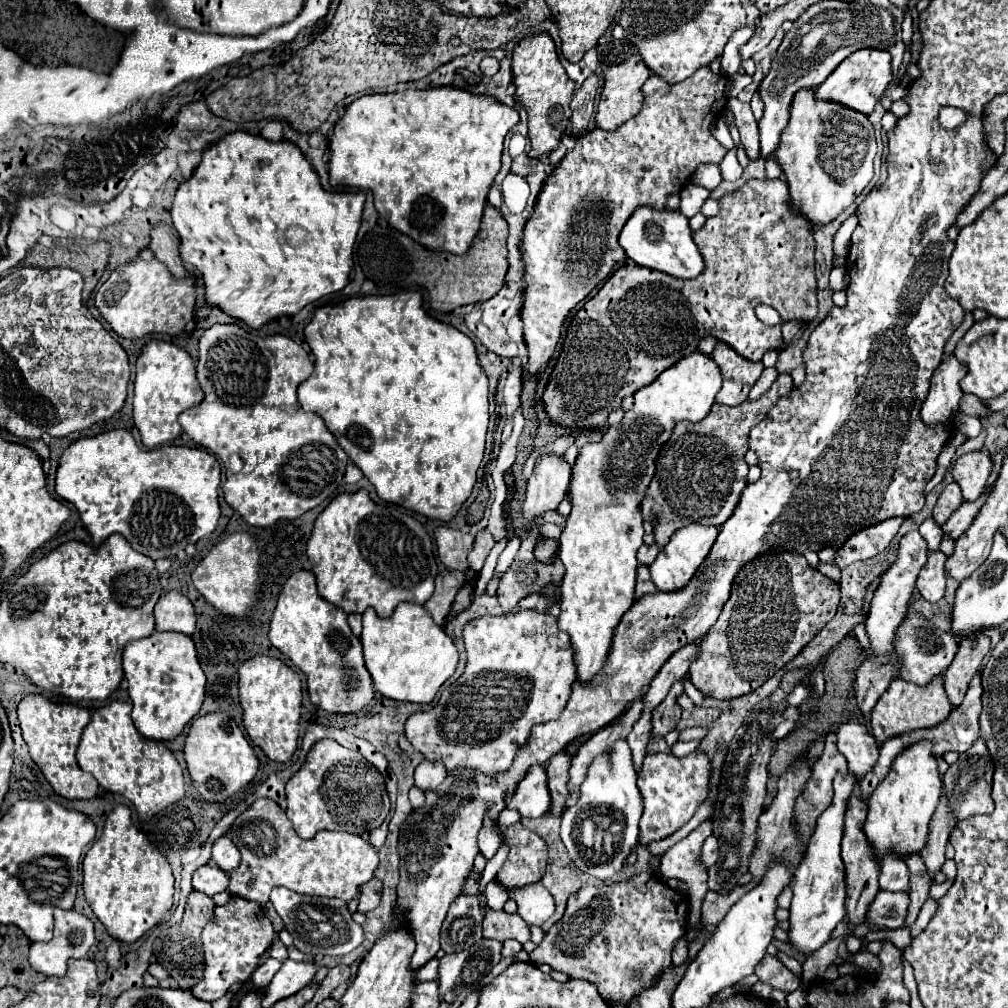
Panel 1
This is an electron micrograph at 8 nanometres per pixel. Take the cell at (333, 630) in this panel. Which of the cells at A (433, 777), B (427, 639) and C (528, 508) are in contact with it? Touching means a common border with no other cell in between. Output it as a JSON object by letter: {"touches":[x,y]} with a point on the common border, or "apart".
{"A":"apart","B":{"touches":[366,666]},"C":"apart"}

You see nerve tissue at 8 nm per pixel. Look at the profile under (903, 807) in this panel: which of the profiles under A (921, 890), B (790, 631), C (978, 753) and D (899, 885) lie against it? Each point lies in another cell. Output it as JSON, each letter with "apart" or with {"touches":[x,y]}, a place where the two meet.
{"A":{"touches":[910,853]},"B":"apart","C":{"touches":[942,786]},"D":{"touches":[894,851]}}

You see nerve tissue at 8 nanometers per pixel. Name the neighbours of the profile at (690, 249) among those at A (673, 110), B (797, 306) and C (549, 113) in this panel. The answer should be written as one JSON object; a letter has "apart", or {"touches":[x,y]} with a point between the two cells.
{"A":{"touches":[627,221]},"B":{"touches":[673,275]},"C":"apart"}

